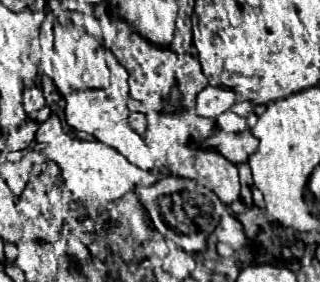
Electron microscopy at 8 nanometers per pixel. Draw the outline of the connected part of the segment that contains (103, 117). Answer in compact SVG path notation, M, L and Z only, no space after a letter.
M107 53L107 65L111 65L111 83L105 89L77 89L77 91L69 93L69 97L65 97L65 123L77 131L93 135L103 145L117 149L117 153L127 157L133 165L137 165L141 169L153 169L155 159L151 157L147 143L129 125L129 109L127 109L129 71L111 53Z

